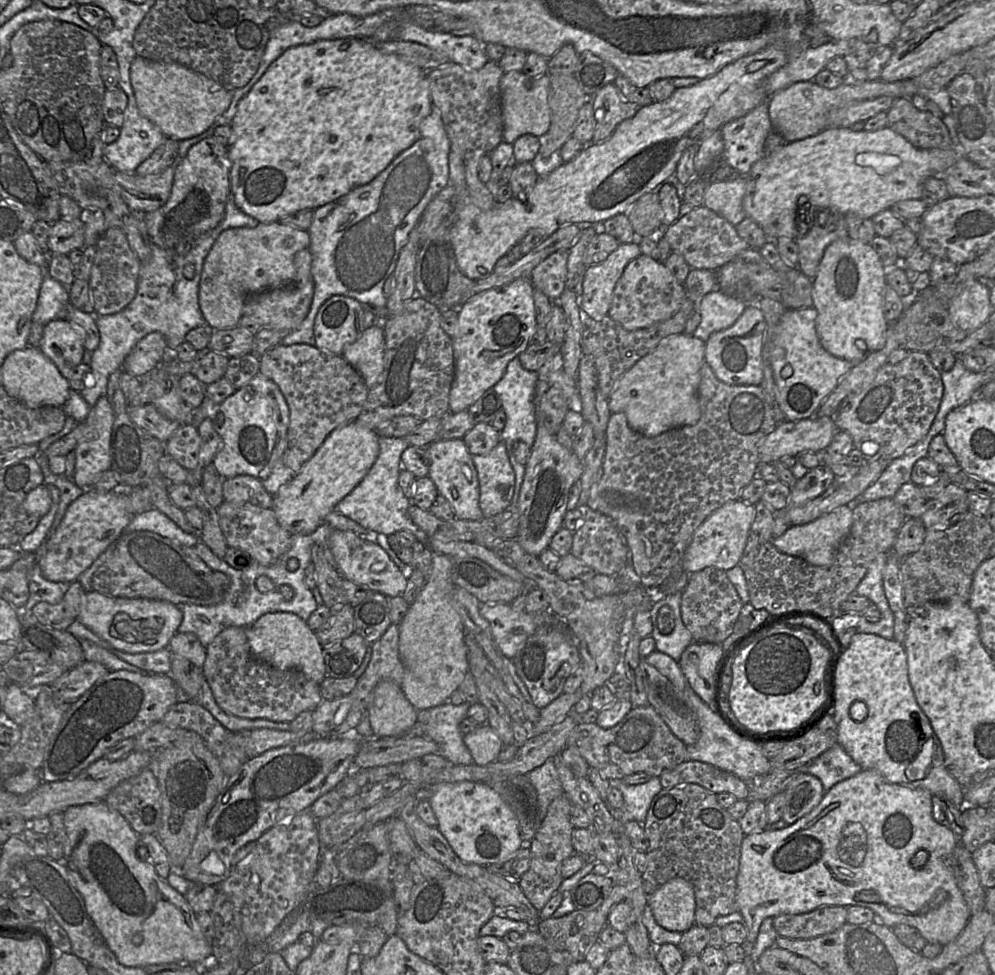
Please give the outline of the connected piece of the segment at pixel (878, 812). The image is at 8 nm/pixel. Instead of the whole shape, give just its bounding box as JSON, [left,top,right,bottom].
[736,769,971,946]

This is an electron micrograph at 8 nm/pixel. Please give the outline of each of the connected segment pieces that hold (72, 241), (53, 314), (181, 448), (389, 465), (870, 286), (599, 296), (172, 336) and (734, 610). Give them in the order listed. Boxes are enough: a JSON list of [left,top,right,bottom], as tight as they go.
[[49,217,85,255],[33,274,69,326],[165,424,201,471],[334,437,427,542],[813,237,888,364],[581,242,641,321],[81,233,217,407],[681,567,743,643]]

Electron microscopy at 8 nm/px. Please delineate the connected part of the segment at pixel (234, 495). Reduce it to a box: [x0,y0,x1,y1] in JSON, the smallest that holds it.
[223,475,274,508]

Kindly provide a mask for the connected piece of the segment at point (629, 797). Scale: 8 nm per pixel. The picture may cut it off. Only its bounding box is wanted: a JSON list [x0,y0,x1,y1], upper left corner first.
[610,776,663,825]

